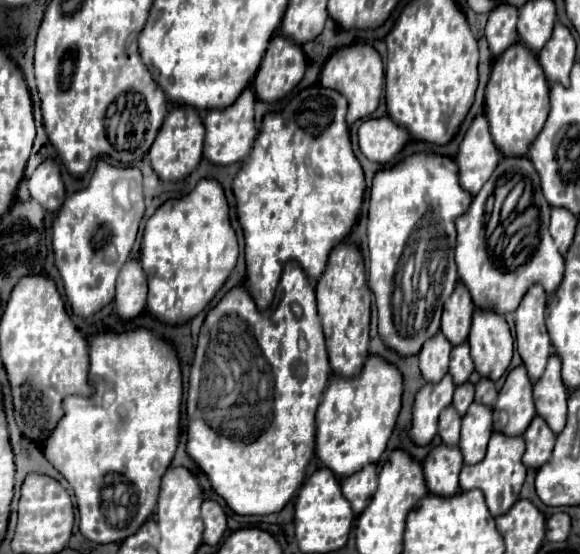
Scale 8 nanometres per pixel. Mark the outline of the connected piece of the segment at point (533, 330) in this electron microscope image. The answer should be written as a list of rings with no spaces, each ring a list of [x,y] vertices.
[[[534,283],[522,297],[514,315],[518,353],[532,381],[540,379],[552,351],[552,341],[548,339],[548,331],[544,327],[544,311],[546,291],[540,283]]]

